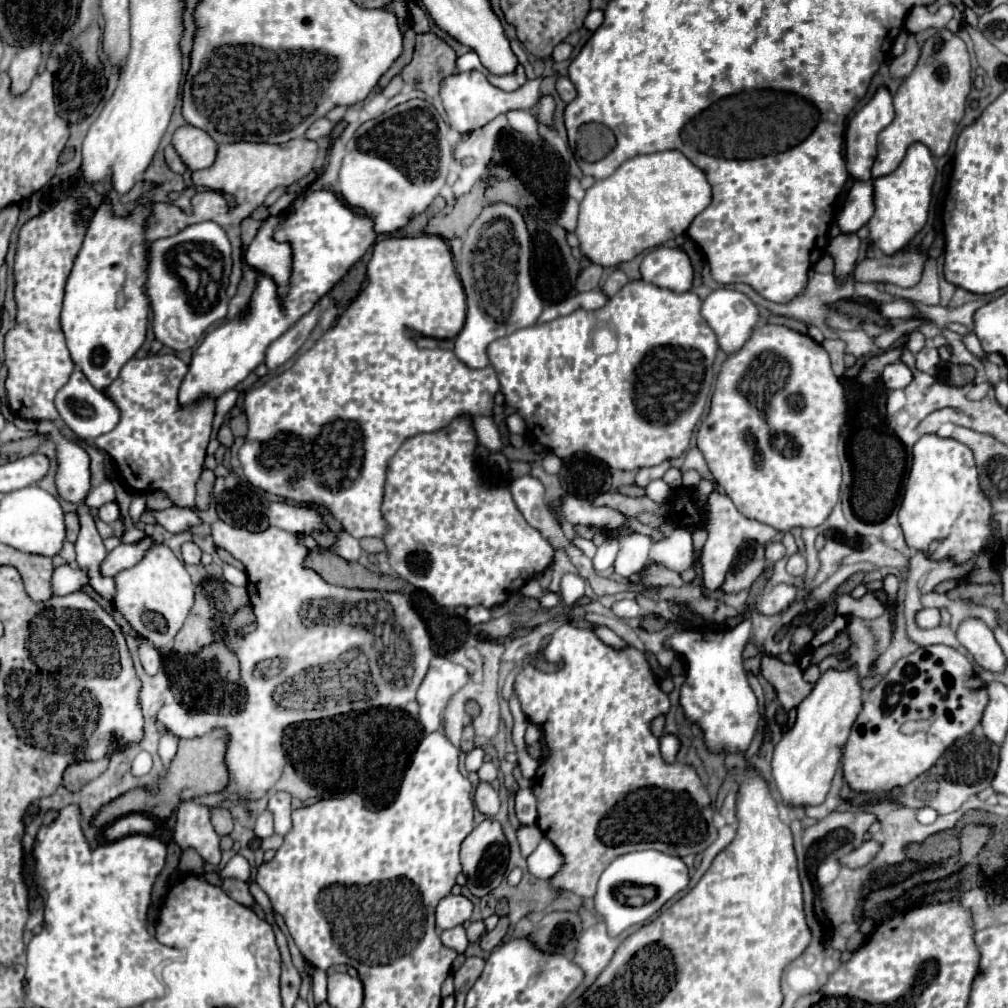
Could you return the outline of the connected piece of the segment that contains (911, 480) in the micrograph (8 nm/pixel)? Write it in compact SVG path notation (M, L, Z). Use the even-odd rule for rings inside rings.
M925 434L913 446L913 461L907 478L907 488L903 496L903 504L899 508L899 524L905 532L905 540L911 548L923 550L931 554L931 558L953 558L955 562L965 562L965 558L973 556L977 550L999 550L1001 544L993 542L995 526L991 522L991 506L989 500L981 494L977 482L977 468L971 450L953 440L939 438L937 434Z

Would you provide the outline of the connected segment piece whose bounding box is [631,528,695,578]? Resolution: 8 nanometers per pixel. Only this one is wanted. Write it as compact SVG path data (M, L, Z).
M679 528L671 536L653 542L653 548L649 552L649 560L647 560L645 568L639 574L633 574L631 578L643 578L645 570L653 564L681 574L687 568L691 568L693 562L695 562L695 554L693 554L691 532L685 528Z

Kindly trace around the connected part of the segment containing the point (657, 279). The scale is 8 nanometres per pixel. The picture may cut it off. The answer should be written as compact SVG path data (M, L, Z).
M659 246L643 256L641 278L671 292L687 292L693 284L693 266L685 250Z

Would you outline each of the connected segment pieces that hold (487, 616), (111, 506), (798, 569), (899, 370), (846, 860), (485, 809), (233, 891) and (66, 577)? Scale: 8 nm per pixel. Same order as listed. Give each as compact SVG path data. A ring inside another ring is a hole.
M473 606L467 610L467 620L471 624L483 624L483 622L489 622L493 620L493 614L489 608L483 608L483 606Z
M115 502L103 504L103 506L97 510L97 516L99 516L103 522L111 524L111 522L115 522L115 520L119 518L119 508L117 508L117 504L115 504Z
M797 552L797 554L793 554L789 560L787 560L787 570L793 574L793 576L799 576L799 574L803 574L805 570L807 570L807 564L805 564L805 558Z
M893 362L893 364L885 366L885 370L883 370L883 384L887 390L905 388L911 380L913 380L911 370L903 362Z
M875 840L863 842L857 850L853 850L853 852L847 854L847 856L843 856L843 858L841 858L841 864L843 864L843 866L849 866L849 868L865 866L865 864L869 864L869 862L875 858L875 854L879 852L879 848L881 848L881 844L875 842Z
M487 782L477 784L477 810L483 812L487 818L493 818L499 810L499 796Z
M227 878L227 880L223 880L221 888L223 888L223 892L225 892L227 896L231 896L235 902L239 902L239 904L243 904L243 906L251 906L251 904L253 904L253 896L249 894L249 888L247 888L247 884L245 884L243 880Z
M61 564L53 570L53 578L51 578L53 596L67 596L67 594L79 592L85 584L89 584L89 578L87 578L87 572L79 566Z

